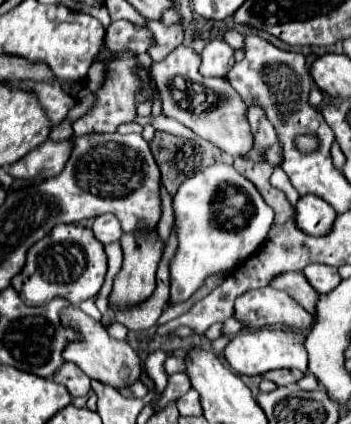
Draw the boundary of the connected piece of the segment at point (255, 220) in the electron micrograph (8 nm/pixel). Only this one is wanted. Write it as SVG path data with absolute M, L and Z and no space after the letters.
M216 163L186 179L172 199L172 209L178 249L170 261L170 305L186 301L210 275L226 273L256 253L274 221L274 211L254 183L226 163Z

